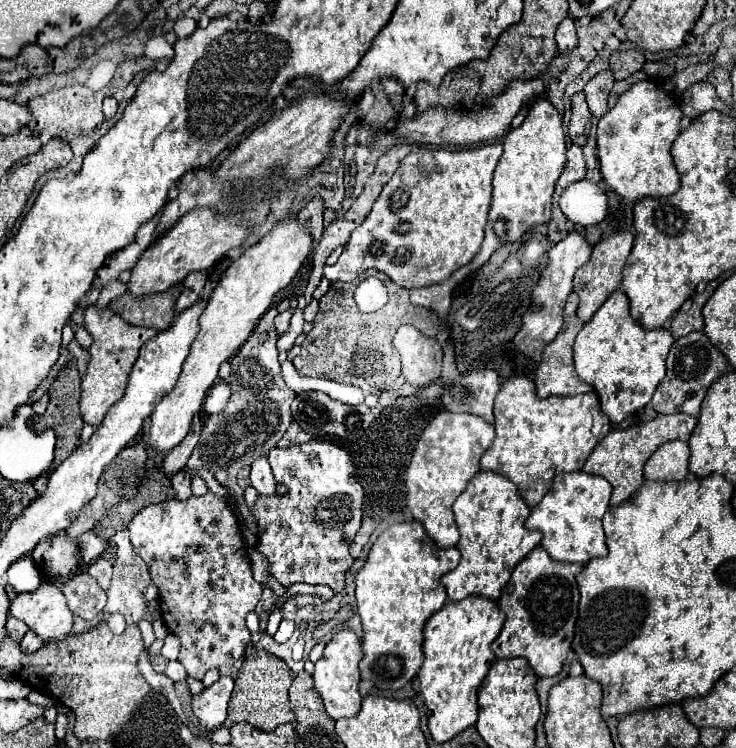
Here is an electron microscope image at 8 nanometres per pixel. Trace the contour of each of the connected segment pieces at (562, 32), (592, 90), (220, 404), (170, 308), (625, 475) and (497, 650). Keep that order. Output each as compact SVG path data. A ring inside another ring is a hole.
M565 18L559 28L557 28L557 34L555 34L555 40L557 40L557 46L559 46L559 52L569 52L577 46L577 34L575 34L575 24L571 18Z
M605 70L605 72L599 72L595 78L591 78L585 86L585 96L587 96L587 104L589 104L589 110L593 116L601 118L609 106L607 106L607 96L611 92L611 86L613 86L613 74L611 70Z
M225 382L211 386L209 394L205 398L205 404L203 404L205 414L217 414L217 412L221 412L227 406L227 402L229 402L229 394L231 394L231 390L227 388Z
M177 284L175 288L169 288L167 292L135 298L129 292L123 296L111 300L109 308L119 314L125 322L133 326L149 326L157 332L163 332L171 326L171 320L175 320L175 302L181 294L183 286Z
M677 412L677 414L669 414L663 416L659 414L657 418L653 418L651 422L645 422L641 426L631 426L627 430L611 430L595 448L595 452L587 458L583 472L607 478L611 482L613 494L611 494L611 506L617 506L621 502L625 502L631 494L635 494L639 490L639 486L643 484L643 466L645 460L649 460L649 456L665 442L669 440L683 440L687 442L693 428L697 426L697 418Z
M537 546L527 554L511 572L509 584L503 588L499 608L505 612L505 624L497 640L491 644L495 658L525 658L537 676L559 674L573 640L573 628L577 620L579 588L575 576L583 570L583 564L557 562Z

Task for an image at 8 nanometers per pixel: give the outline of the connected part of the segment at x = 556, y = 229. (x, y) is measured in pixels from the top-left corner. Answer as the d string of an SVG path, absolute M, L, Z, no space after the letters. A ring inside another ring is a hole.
M553 204L553 216L549 220L549 232L547 232L547 238L557 244L559 240L565 238L565 234L571 230L571 222L567 222L567 218L563 216L563 212L559 210L559 204Z

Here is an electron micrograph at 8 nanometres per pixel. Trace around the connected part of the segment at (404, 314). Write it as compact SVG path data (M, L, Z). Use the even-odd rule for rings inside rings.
M367 270L353 282L331 282L327 294L319 300L319 312L313 320L313 328L305 336L301 352L293 360L293 366L301 376L319 376L357 386L363 390L365 398L371 394L379 396L379 392L387 390L389 384L393 384L401 374L399 352L391 342L395 330L401 324L417 326L427 336L437 334L437 326L431 320L431 310L413 306L409 302L409 290L397 286L387 274L379 270ZM369 276L377 276L389 290L387 306L375 314L363 314L353 300L357 284ZM381 386L387 387L381 389Z

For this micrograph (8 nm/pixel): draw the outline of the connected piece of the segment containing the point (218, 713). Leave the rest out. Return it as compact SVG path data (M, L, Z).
M221 676L213 686L205 688L193 698L193 712L201 722L203 730L217 730L227 718L227 704L233 690L233 678Z

